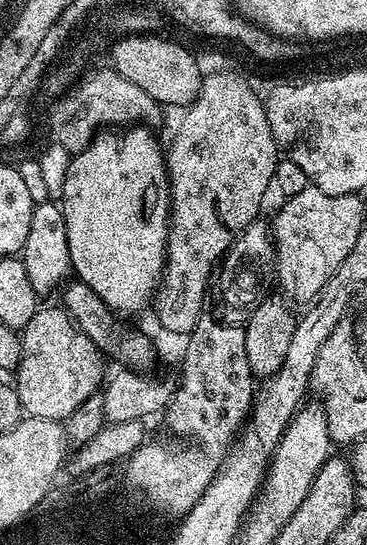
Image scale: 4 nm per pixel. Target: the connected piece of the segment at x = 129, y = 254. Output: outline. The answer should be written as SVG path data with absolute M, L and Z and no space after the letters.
M150 128L120 129L123 129L120 133L96 132L92 141L72 156L61 194L74 276L95 291L116 315L139 313L146 305L152 304L163 280L169 224L169 186L164 150L161 145L159 149Z

